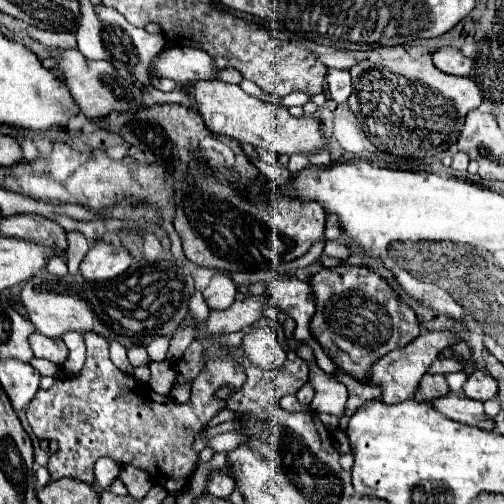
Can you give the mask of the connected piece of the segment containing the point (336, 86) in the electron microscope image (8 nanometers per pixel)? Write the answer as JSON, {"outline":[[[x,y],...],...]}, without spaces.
{"outline":[[[331,68],[327,72],[327,84],[329,84],[329,94],[335,102],[345,104],[349,94],[351,94],[351,76],[347,70],[335,70]]]}

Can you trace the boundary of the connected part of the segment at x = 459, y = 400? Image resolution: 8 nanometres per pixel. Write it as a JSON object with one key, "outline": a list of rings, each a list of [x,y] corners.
{"outline":[[[449,394],[443,398],[437,398],[431,402],[441,414],[445,414],[447,418],[453,418],[455,422],[467,424],[467,426],[475,426],[481,430],[493,430],[495,422],[493,418],[487,418],[483,404],[479,400],[471,400],[465,396],[457,396],[457,394]]]}

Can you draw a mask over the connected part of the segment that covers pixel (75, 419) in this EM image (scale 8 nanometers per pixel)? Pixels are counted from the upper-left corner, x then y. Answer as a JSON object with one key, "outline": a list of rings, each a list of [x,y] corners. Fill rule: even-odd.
{"outline":[[[85,332],[85,344],[87,344],[87,360],[79,374],[65,376],[61,380],[55,380],[55,384],[49,390],[39,390],[37,396],[27,406],[27,420],[39,440],[57,440],[59,452],[51,454],[51,460],[47,464],[51,472],[51,480],[59,478],[77,478],[87,484],[95,484],[93,476],[93,464],[101,456],[113,458],[121,466],[135,466],[143,472],[147,472],[153,480],[153,484],[163,486],[167,492],[177,494],[181,492],[191,476],[193,468],[199,462],[199,454],[193,450],[193,438],[207,428],[209,420],[221,412],[227,404],[227,400],[217,398],[217,390],[223,386],[229,386],[233,392],[237,392],[243,386],[245,372],[237,362],[231,362],[229,356],[217,358],[215,362],[209,362],[203,372],[193,380],[191,398],[185,404],[177,404],[169,396],[157,394],[149,384],[143,384],[135,380],[131,374],[121,372],[109,358],[109,342],[103,336],[97,336],[95,332]]]}

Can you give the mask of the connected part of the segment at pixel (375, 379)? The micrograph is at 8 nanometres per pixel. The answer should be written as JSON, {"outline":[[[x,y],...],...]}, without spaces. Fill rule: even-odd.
{"outline":[[[453,328],[449,332],[445,332],[445,330],[425,332],[417,340],[413,340],[413,344],[407,344],[405,348],[397,348],[393,352],[385,354],[381,360],[377,360],[371,368],[371,382],[367,382],[367,384],[381,388],[385,404],[397,404],[401,400],[409,400],[415,396],[415,390],[417,390],[423,374],[429,370],[431,362],[439,356],[441,350],[451,348],[451,344],[455,344],[455,342],[459,342],[459,336]]]}

